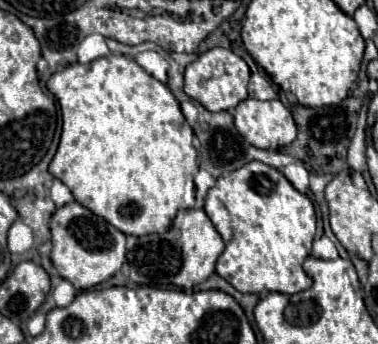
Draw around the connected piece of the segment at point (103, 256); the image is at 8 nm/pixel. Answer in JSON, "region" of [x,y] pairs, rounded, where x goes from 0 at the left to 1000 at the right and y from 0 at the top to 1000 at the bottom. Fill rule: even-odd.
{"region":[[[201,584],[148,608],[148,619],[138,625],[132,677],[143,712],[138,765],[159,805],[180,811],[206,846],[238,840],[280,817],[307,788],[317,788],[333,753],[333,683]]]}

